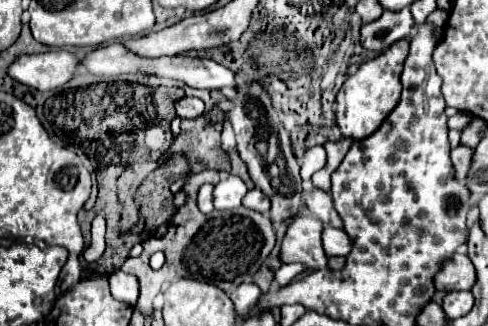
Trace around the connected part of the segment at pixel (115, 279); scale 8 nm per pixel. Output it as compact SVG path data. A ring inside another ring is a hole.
M114 271L110 275L110 291L112 291L114 299L118 299L122 303L130 303L130 307L136 307L136 301L140 295L140 285L134 275Z

